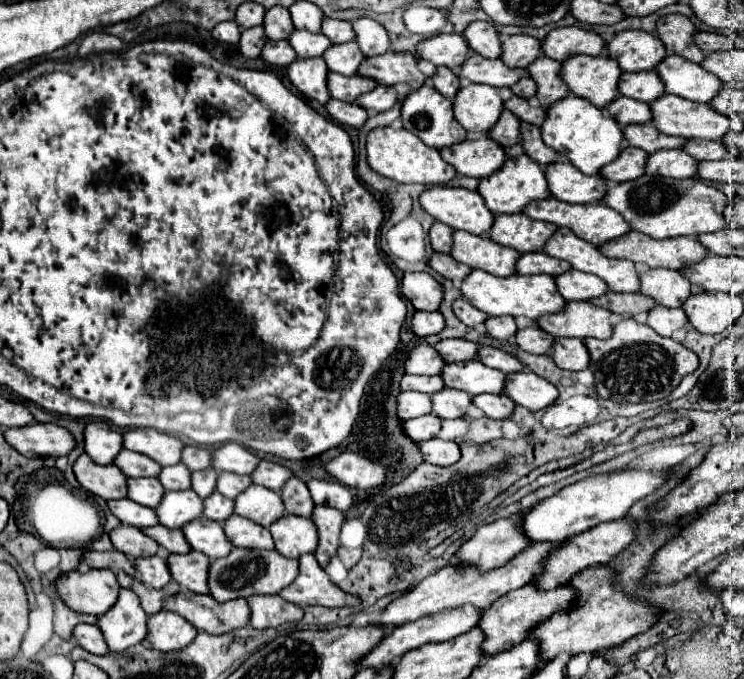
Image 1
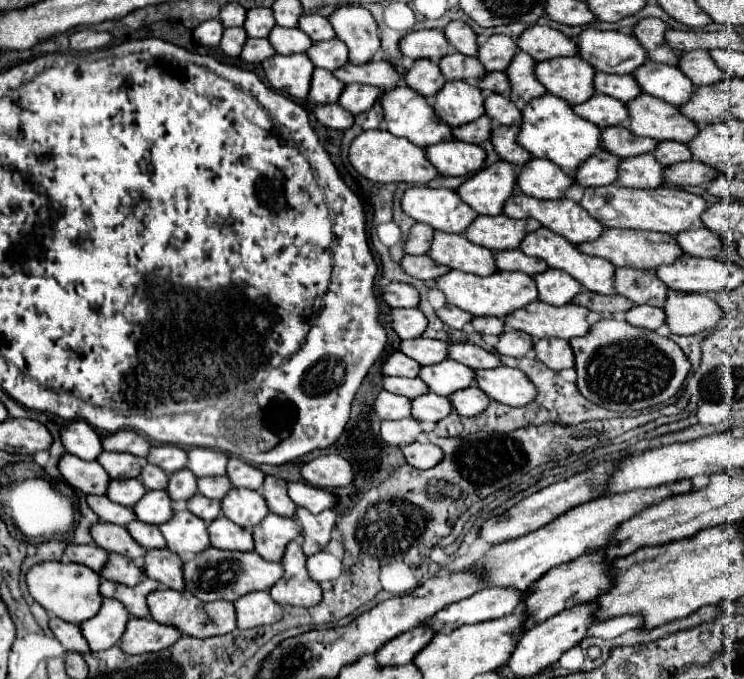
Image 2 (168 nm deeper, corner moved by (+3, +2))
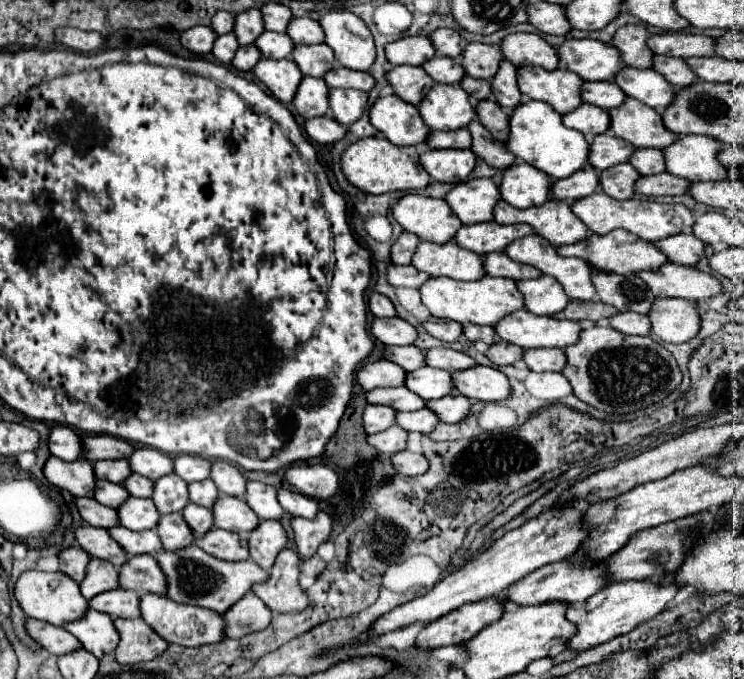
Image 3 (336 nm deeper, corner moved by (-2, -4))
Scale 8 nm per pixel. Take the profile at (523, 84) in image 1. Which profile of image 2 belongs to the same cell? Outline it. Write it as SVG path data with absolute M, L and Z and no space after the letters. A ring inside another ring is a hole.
M504 71L486 75L484 79L478 81L478 87L480 89L490 89L490 91L496 91L496 93L502 93L502 95L510 95L510 79Z

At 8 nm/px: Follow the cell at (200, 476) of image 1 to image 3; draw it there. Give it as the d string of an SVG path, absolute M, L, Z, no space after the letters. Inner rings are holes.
M175 473L163 475L161 479L153 481L151 499L153 499L159 513L181 511L189 503L189 499L187 499L187 483L183 483L183 479L179 479Z

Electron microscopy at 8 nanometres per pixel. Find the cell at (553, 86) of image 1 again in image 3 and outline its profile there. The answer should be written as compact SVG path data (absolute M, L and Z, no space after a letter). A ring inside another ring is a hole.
M501 61L495 77L491 79L491 95L493 99L507 109L515 109L521 101L519 87L515 87L515 67L513 63Z

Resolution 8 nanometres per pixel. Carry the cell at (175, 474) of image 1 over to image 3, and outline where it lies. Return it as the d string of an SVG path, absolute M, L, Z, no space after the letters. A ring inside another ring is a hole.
M131 473L123 481L123 487L127 489L127 493L131 497L149 497L151 495L151 481L147 477L141 477L141 475L135 475L135 473Z

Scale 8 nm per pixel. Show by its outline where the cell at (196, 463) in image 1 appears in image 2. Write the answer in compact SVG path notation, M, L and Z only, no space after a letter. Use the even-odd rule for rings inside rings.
M158 445L154 451L150 451L148 463L158 463L168 473L176 473L186 469L186 449L178 445Z

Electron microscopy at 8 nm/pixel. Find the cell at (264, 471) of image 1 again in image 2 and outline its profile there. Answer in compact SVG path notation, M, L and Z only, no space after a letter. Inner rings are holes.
M234 457L228 461L228 473L226 475L230 477L234 487L246 487L246 489L256 489L256 491L262 489L262 481L266 477L258 467L250 465L242 459L234 459Z

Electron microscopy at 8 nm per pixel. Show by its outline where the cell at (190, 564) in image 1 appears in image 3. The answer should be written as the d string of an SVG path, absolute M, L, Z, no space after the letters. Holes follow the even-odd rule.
M153 555L129 557L119 569L119 587L133 589L139 593L165 595L167 583L163 583L163 571L155 563Z

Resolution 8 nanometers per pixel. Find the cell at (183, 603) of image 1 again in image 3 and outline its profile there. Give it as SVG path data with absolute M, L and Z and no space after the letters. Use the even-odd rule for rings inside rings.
M145 593L139 599L139 611L141 611L143 621L167 643L177 643L183 647L197 647L197 645L205 645L205 643L223 641L225 625L221 623L221 615L207 611L203 607L183 605L183 603L175 603L175 601L167 599L165 595L147 595Z

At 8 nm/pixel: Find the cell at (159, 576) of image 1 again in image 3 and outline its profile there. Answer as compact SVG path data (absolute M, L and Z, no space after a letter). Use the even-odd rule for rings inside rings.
M89 559L87 565L87 573L85 579L79 583L81 587L81 595L89 601L91 597L103 593L103 591L111 591L117 589L117 569L111 567L111 563L103 561L103 559Z

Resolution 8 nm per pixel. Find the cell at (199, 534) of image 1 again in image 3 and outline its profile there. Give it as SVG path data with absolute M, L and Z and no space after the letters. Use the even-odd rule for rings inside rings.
M179 513L161 515L157 523L157 533L163 549L167 551L177 551L181 547L187 547L195 539L195 535L191 535L187 523L183 523L183 517Z

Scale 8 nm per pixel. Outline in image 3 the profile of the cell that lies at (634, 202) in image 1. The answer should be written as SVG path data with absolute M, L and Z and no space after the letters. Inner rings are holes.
M593 193L589 197L577 199L571 205L571 211L579 219L583 219L583 223L587 223L589 231L593 231L597 235L611 233L613 229L625 229L625 231L637 235L639 239L647 239L647 241L659 241L659 239L663 239L667 235L675 235L675 233L691 233L691 223L693 223L693 211L687 209L685 205L663 205L663 203L641 201L641 199L617 201L603 193Z

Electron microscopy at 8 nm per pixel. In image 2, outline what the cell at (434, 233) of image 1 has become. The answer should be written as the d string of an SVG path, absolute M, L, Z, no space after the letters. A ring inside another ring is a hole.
M416 223L410 231L410 237L406 241L406 253L410 255L422 255L426 251L430 251L430 243L432 243L432 235L434 235L434 227L426 225L426 223Z

